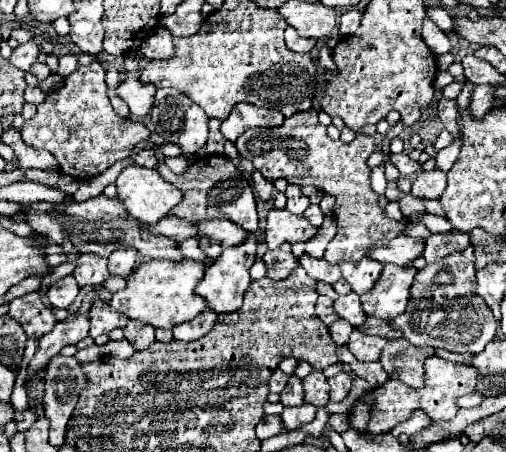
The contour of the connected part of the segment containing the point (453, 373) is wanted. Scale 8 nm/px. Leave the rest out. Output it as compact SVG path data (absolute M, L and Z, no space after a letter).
M434 355L434 357L426 359L426 363L424 363L424 379L426 381L424 381L422 389L412 389L398 379L388 379L384 385L376 387L374 391L370 391L364 399L360 399L356 403L356 407L348 419L350 427L356 431L362 431L362 433L368 433L368 435L384 435L398 423L410 419L414 409L424 409L424 413L434 421L452 419L458 411L456 399L474 391L474 387L478 383L478 371L474 367L468 367L462 363L450 363L450 361L444 361Z

